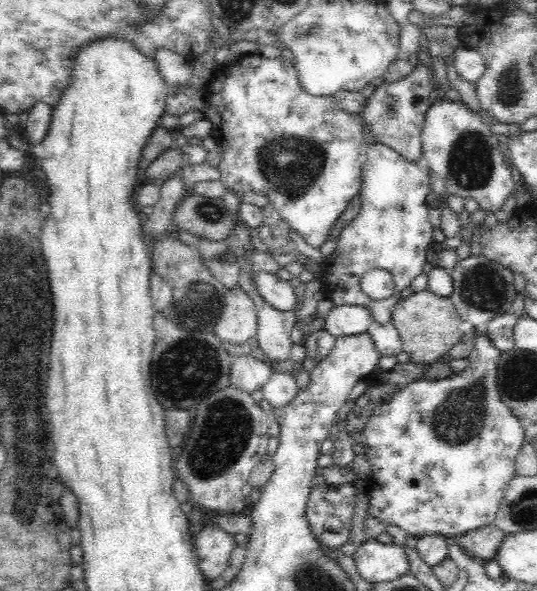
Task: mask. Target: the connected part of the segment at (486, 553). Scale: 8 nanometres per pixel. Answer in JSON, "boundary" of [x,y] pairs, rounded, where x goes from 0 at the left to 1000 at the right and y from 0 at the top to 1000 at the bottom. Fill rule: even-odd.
{"boundary":[[[918,887],[870,898],[853,909],[853,917],[857,919],[855,926],[870,939],[903,949],[924,942],[924,936],[942,909],[944,904]]]}

